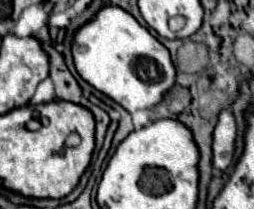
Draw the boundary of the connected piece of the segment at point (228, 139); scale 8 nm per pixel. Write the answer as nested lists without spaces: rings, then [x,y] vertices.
[[[222,111],[220,119],[214,129],[214,167],[216,169],[228,169],[234,157],[234,143],[236,143],[236,119],[232,111]]]

